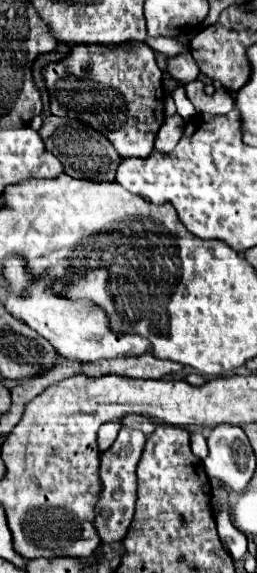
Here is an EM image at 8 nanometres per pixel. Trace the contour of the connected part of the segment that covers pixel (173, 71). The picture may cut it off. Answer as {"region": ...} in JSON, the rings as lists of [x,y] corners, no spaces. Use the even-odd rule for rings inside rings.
{"region":[[[184,51],[182,55],[178,57],[170,57],[168,59],[168,71],[170,75],[180,81],[180,83],[190,83],[190,81],[196,81],[198,75],[200,75],[200,69],[196,65],[196,61],[192,59],[190,51]]]}

